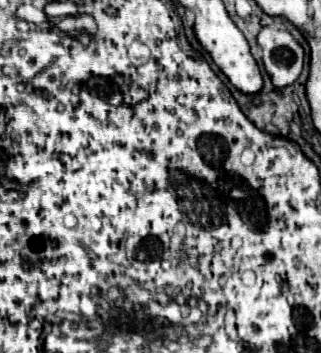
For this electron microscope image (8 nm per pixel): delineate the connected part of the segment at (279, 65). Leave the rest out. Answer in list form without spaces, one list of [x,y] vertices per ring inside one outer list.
[[[264,26],[258,34],[264,52],[264,68],[276,88],[294,84],[304,68],[304,48],[290,32]]]

